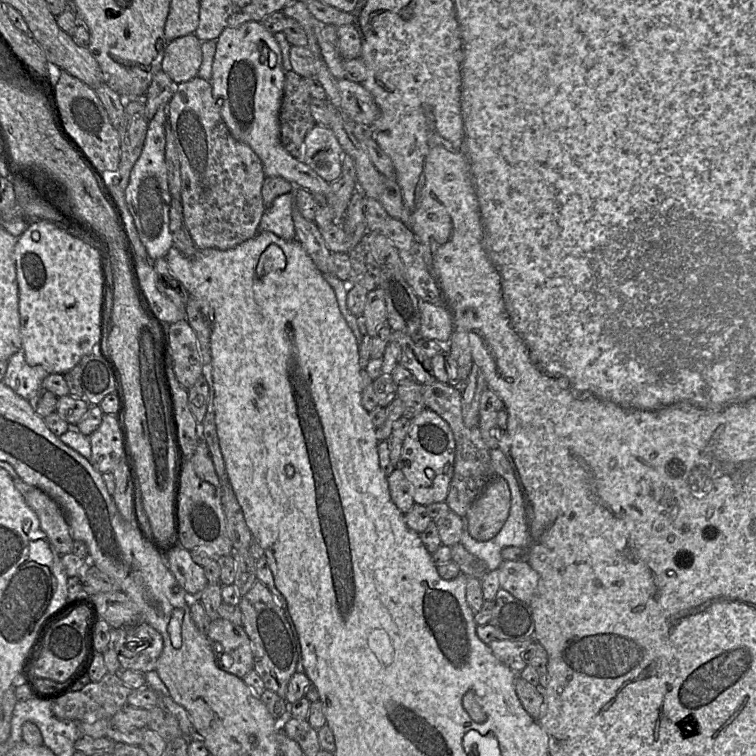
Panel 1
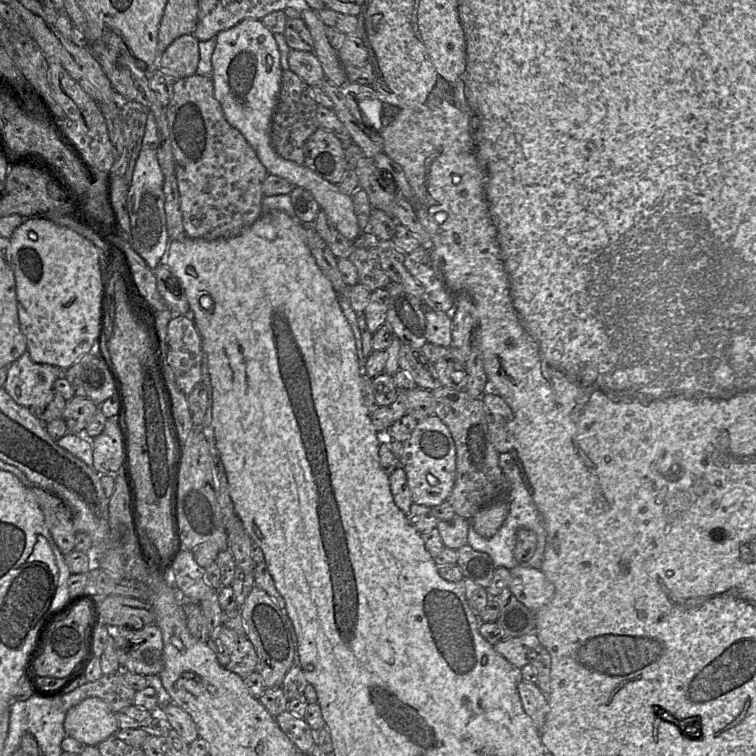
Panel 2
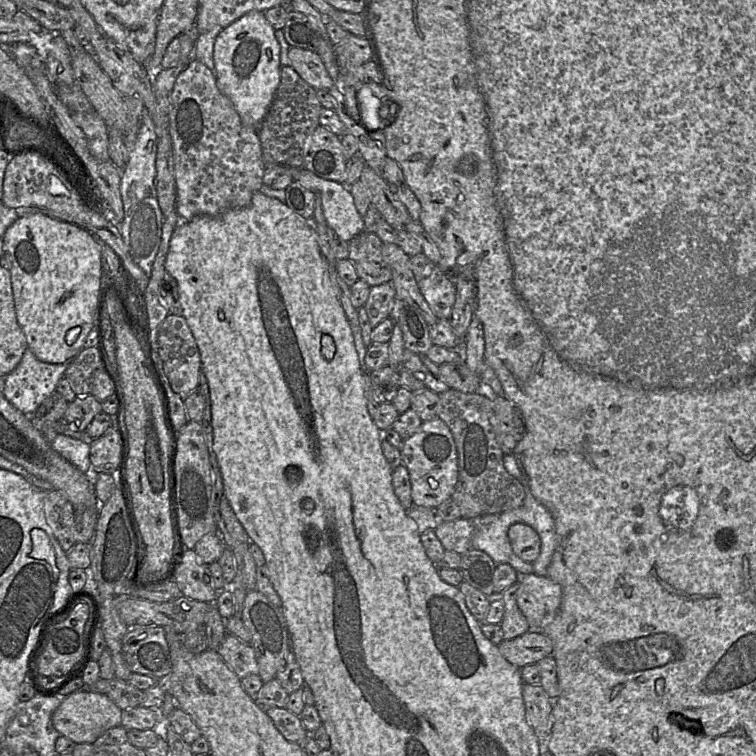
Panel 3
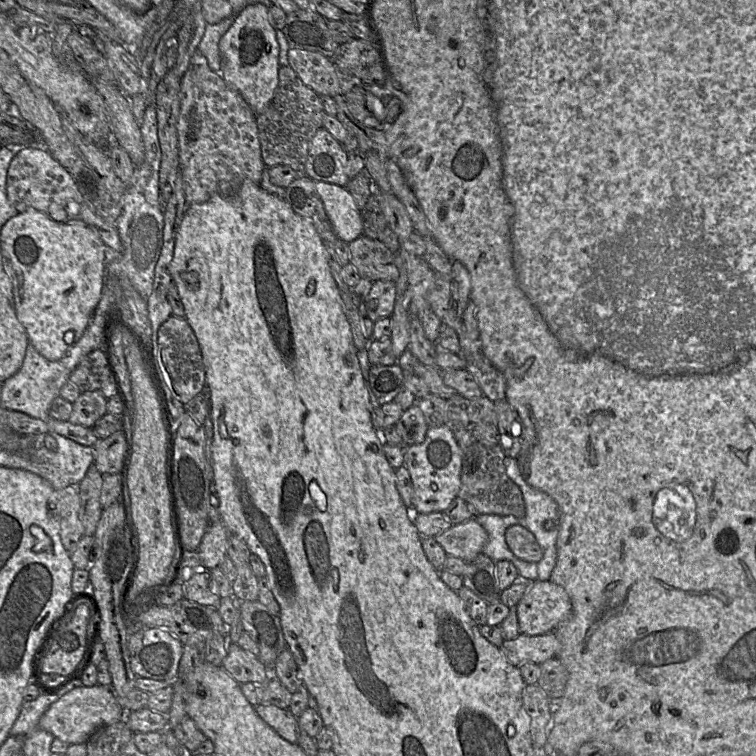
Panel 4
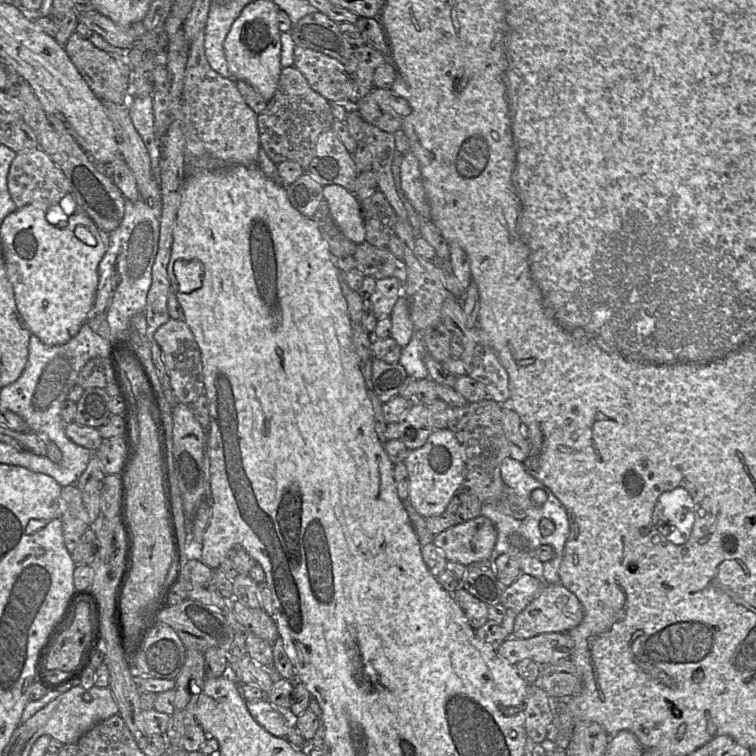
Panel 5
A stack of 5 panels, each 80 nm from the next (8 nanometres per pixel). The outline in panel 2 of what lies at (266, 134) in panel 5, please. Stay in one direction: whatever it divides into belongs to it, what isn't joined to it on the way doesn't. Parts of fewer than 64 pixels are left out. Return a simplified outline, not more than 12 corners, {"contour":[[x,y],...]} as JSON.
{"contour":[[291,69],[282,73],[271,144],[303,165],[318,103]]}

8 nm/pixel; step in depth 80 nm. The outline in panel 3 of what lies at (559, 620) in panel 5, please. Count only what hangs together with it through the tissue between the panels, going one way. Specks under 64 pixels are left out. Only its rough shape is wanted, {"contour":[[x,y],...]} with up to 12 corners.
{"contour":[[518,574],[517,606],[529,632],[557,613],[562,588],[547,576]]}

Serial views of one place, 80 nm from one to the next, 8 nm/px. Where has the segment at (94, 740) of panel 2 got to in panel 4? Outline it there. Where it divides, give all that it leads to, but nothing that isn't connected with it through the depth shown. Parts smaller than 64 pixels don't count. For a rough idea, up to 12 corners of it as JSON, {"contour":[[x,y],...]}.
{"contour":[[77,687],[41,716],[55,738],[86,744],[124,720],[111,687]]}

